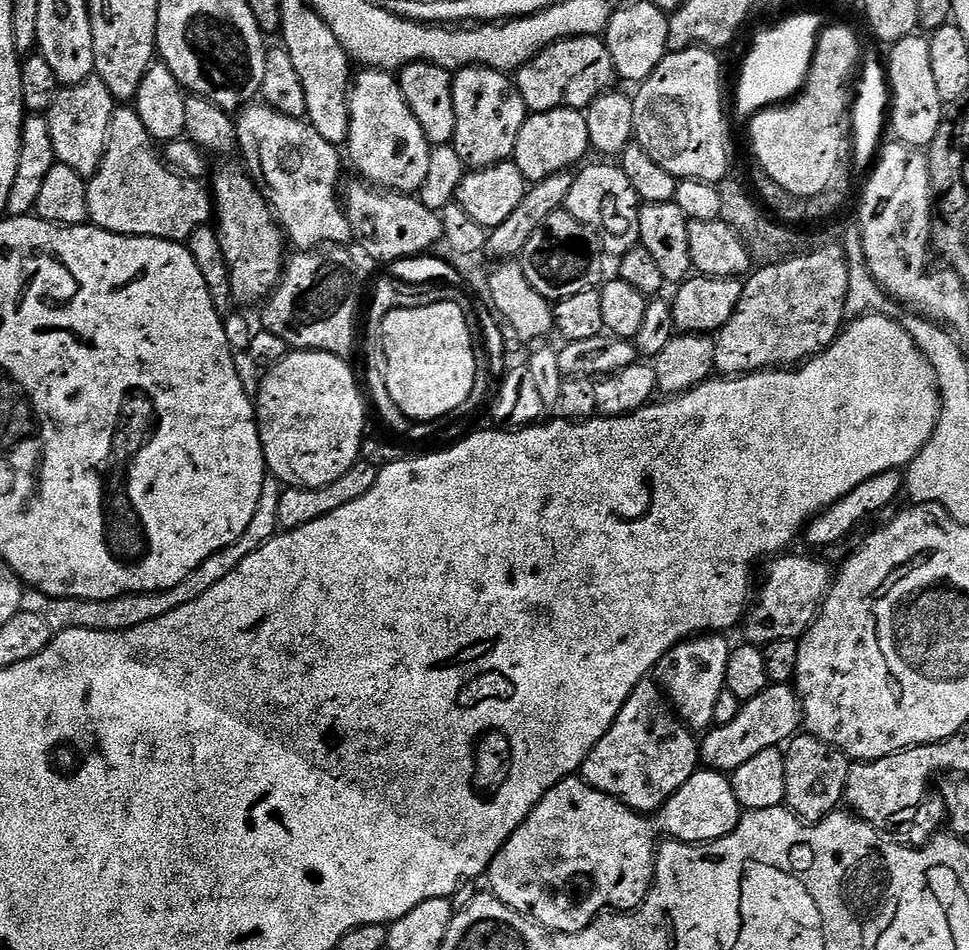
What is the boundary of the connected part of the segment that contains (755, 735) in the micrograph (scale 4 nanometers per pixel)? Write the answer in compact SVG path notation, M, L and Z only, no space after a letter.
M769 683L763 692L747 701L744 708L729 724L713 727L702 740L702 760L709 769L732 774L741 768L754 754L762 754L767 748L780 748L783 740L788 740L802 728L802 700L791 683Z

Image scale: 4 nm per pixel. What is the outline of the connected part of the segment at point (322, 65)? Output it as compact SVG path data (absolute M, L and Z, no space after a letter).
M285 5L282 10L282 34L283 45L288 49L294 61L294 68L298 76L302 78L303 89L306 90L307 100L307 119L310 118L311 129L318 135L332 144L341 145L347 141L348 126L351 117L348 114L348 101L350 94L350 85L352 82L352 73L350 74L351 57L347 49L336 35L328 28L325 21L318 15L314 8L310 6L296 7Z

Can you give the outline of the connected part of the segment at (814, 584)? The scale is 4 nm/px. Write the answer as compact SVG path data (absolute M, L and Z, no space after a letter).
M781 554L771 561L772 569L760 592L760 601L756 609L754 604L747 617L747 639L757 646L772 644L775 640L799 641L803 638L820 615L834 583L834 572L826 563L810 556L788 555L792 554Z

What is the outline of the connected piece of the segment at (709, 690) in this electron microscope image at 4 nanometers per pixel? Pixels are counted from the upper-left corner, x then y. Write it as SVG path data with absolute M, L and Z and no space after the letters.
M701 634L677 644L670 653L672 665L668 668L668 692L676 703L679 719L693 729L713 727L712 719L716 716L720 695L725 694L729 683L729 661L734 648L728 645L728 638L724 634Z

